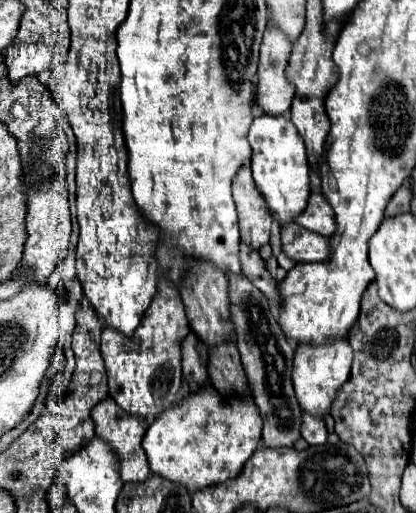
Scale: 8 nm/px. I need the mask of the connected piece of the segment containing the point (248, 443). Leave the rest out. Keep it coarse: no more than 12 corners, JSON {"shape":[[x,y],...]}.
{"shape":[[204,387],[148,427],[154,475],[194,493],[260,447],[252,399]]}

